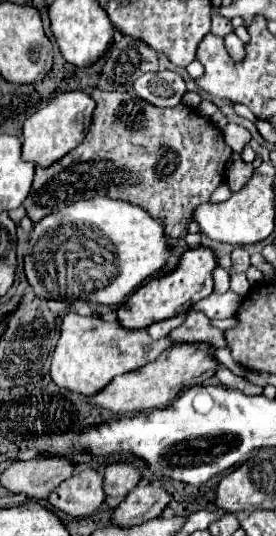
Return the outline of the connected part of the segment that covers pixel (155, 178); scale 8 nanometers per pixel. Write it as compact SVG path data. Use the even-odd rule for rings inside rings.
M94 90L92 98L96 110L84 142L50 168L36 168L30 196L24 202L32 222L80 198L110 196L138 204L152 216L162 218L166 236L186 236L192 212L208 202L212 192L224 182L232 148L224 142L222 132L212 120L186 104L158 108L134 98L132 92L102 90Z

